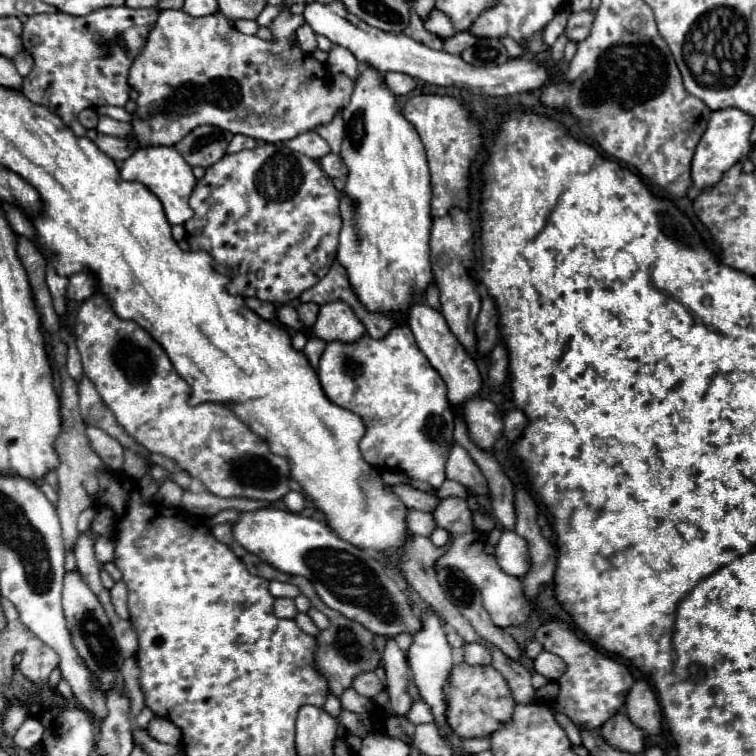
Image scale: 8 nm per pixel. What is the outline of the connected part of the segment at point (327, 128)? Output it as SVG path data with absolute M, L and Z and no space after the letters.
M336 113L336 117L332 119L332 123L328 125L322 125L316 129L320 137L324 137L328 143L330 143L330 149L332 153L340 153L340 145L342 145L342 133L344 133L344 121L342 121L342 115Z

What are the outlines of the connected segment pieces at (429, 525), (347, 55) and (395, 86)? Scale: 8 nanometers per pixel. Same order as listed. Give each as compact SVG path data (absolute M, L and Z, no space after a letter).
M408 511L408 529L414 535L422 535L422 537L430 537L432 531L436 529L436 521L432 517L432 513L424 513L424 511Z
M334 47L330 51L326 67L332 73L344 73L350 79L356 79L356 75L358 75L358 59L346 47Z
M386 73L384 77L386 77L386 85L396 95L408 95L416 87L414 79L410 75L406 75L406 73Z

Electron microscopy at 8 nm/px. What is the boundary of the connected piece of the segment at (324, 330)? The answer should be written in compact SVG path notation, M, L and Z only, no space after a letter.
M330 301L320 307L318 321L314 325L314 337L324 341L344 341L352 343L366 333L362 321L354 315L352 307L344 301Z

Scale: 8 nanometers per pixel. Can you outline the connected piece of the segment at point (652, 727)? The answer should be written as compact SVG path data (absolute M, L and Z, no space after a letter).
M638 679L626 697L626 715L650 735L660 733L662 709L646 679Z

